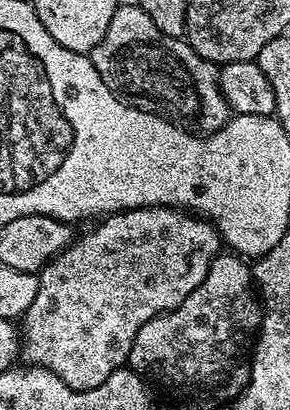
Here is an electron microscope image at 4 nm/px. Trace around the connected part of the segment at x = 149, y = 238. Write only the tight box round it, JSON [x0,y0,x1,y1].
[22,208,222,390]

